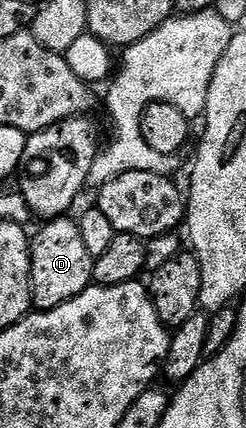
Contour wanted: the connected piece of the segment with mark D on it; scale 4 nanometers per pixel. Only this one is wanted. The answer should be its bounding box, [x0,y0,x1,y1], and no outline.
[31,217,95,311]

